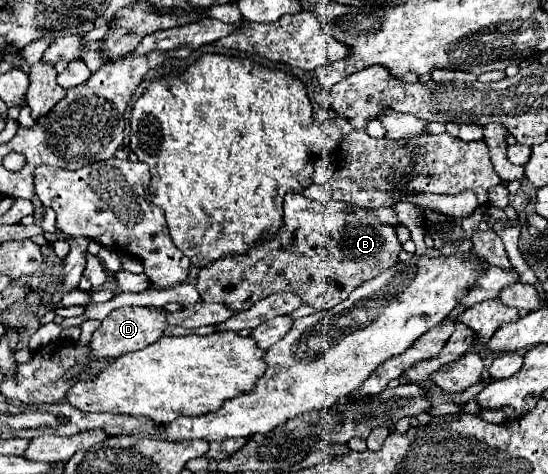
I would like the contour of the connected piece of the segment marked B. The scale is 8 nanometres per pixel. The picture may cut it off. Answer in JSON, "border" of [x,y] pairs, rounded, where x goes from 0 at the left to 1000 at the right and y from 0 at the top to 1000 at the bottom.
{"border":[[[533,405],[518,414],[518,464],[511,485],[464,511],[464,519],[445,536],[409,540],[394,553],[383,553],[380,561],[369,561],[361,570],[358,608],[372,637],[409,637],[427,654],[453,654],[467,633],[485,629],[500,616],[536,616],[551,624],[562,646],[602,654],[617,637],[631,633],[639,616],[661,595],[690,582],[712,561],[723,561],[723,540],[730,527],[734,519],[723,502],[719,477],[697,473],[686,456],[675,456],[664,443],[653,443],[624,422],[606,422],[602,439],[595,439],[547,405]]]}

